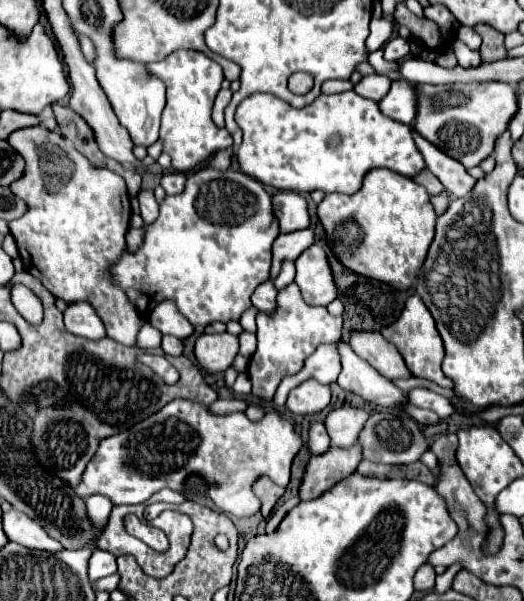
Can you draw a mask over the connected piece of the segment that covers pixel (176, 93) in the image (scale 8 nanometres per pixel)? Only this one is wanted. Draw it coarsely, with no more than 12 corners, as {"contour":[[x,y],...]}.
{"contour":[[179,49],[145,67],[167,87],[159,141],[191,171],[233,145],[211,121],[223,71]]}

